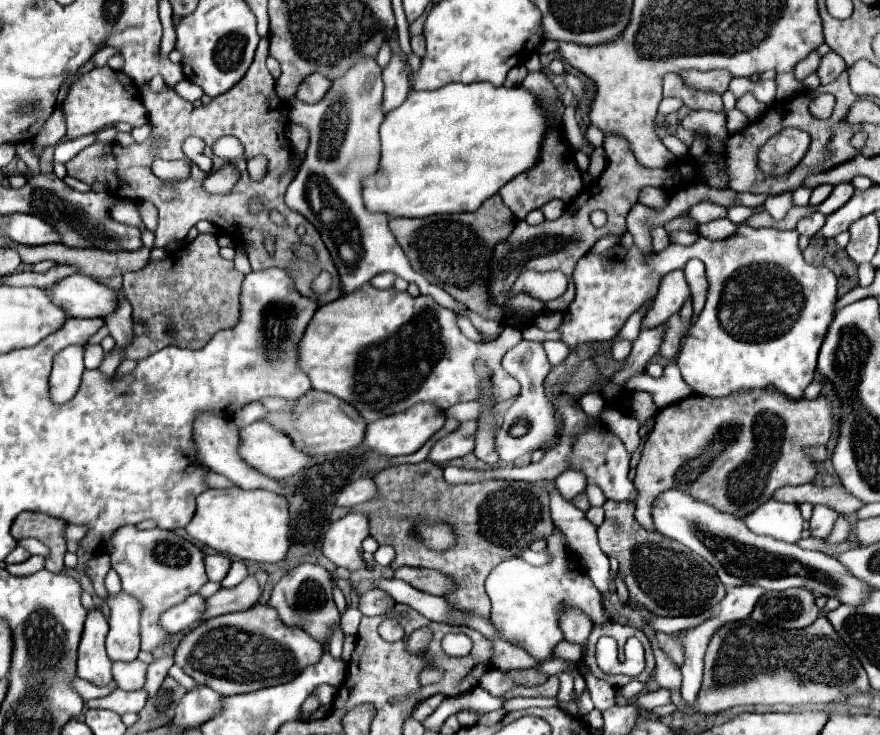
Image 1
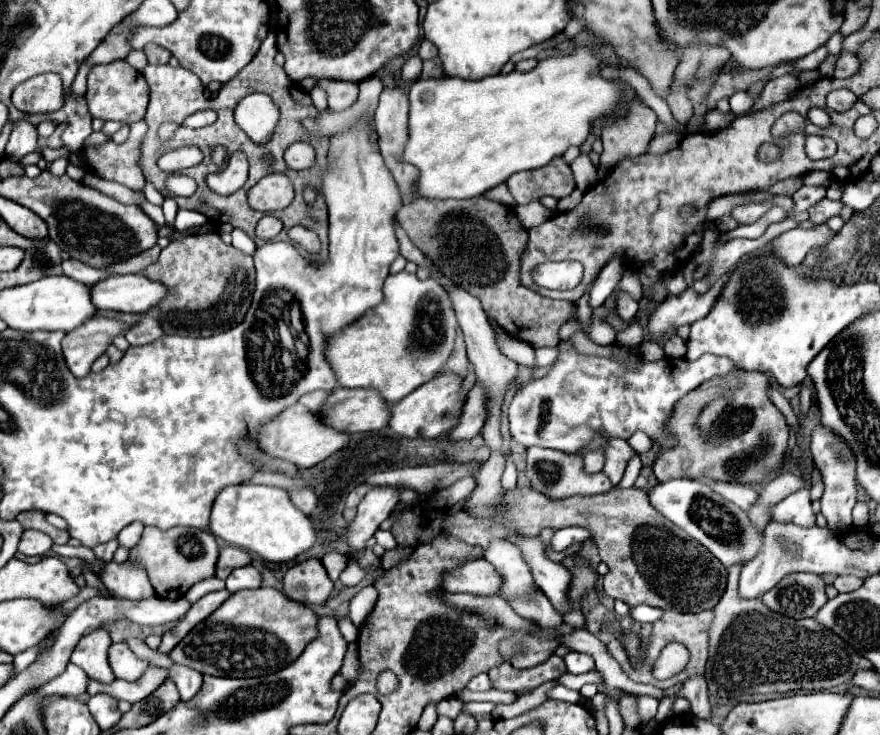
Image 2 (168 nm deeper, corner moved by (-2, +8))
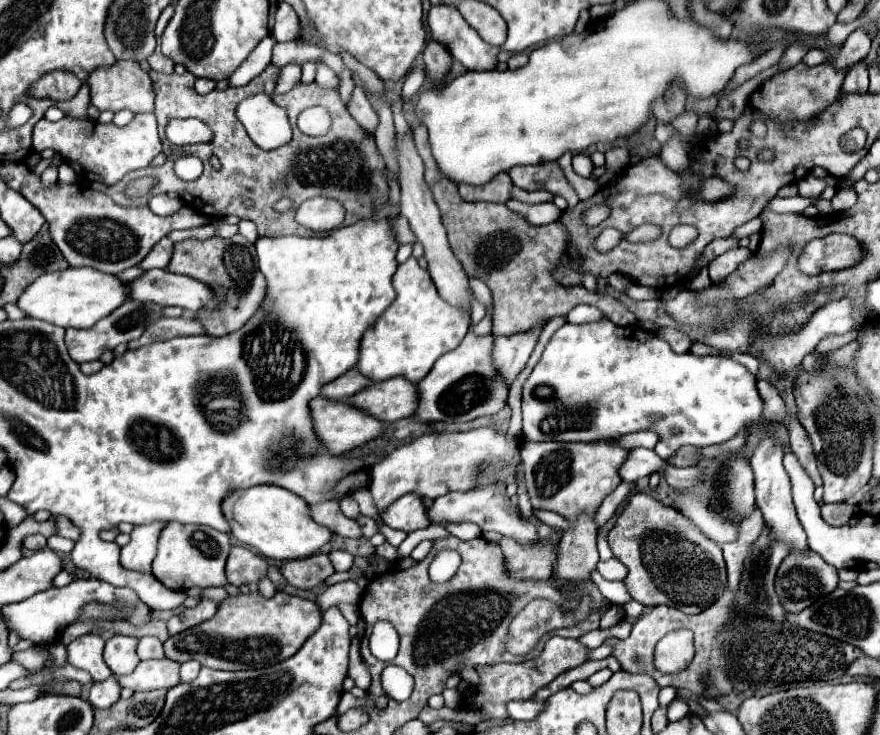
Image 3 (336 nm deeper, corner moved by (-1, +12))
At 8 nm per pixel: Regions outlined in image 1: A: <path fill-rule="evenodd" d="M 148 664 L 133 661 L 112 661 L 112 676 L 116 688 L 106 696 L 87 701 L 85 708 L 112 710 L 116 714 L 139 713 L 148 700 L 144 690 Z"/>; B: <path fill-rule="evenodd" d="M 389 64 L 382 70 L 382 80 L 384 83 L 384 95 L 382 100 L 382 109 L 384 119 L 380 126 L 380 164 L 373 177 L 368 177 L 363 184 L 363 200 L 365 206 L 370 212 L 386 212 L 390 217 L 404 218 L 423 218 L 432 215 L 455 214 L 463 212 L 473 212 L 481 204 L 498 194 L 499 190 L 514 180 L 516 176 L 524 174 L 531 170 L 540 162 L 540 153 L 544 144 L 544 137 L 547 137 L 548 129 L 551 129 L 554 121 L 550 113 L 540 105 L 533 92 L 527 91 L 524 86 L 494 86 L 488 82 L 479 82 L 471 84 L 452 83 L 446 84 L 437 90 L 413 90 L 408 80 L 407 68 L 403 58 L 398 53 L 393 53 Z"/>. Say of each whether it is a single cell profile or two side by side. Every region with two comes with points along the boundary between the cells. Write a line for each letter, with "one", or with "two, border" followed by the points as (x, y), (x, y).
A: two, border (116, 687), (121, 687), (125, 690), (143, 689)
B: two, border (411, 88), (406, 98), (394, 110), (384, 115)

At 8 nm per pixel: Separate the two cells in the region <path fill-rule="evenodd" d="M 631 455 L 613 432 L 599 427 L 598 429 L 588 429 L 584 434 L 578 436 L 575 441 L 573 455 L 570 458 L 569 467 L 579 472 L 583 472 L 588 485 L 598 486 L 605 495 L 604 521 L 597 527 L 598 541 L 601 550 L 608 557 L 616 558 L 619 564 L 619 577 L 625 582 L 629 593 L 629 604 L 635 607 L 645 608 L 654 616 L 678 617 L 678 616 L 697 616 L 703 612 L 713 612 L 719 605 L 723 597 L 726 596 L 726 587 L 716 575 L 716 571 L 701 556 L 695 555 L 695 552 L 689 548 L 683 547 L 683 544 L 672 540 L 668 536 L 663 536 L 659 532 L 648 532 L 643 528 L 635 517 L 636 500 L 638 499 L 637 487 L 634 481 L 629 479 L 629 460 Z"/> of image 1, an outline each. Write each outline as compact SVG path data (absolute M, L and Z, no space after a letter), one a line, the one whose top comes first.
M599 427L598 429L588 429L584 434L578 436L575 441L573 455L570 458L569 467L579 472L583 472L588 485L598 486L605 498L617 502L634 502L638 499L637 487L634 481L629 479L629 460L631 455L613 432Z
M605 500L602 510L604 511L604 521L597 527L598 541L601 550L608 557L616 558L619 564L619 577L625 582L629 593L629 604L635 607L645 608L654 616L678 617L697 616L703 612L713 612L719 605L723 597L726 596L726 587L716 575L716 571L701 556L683 544L672 540L668 536L663 536L659 532L648 532L643 528L635 517L636 503L617 502Z

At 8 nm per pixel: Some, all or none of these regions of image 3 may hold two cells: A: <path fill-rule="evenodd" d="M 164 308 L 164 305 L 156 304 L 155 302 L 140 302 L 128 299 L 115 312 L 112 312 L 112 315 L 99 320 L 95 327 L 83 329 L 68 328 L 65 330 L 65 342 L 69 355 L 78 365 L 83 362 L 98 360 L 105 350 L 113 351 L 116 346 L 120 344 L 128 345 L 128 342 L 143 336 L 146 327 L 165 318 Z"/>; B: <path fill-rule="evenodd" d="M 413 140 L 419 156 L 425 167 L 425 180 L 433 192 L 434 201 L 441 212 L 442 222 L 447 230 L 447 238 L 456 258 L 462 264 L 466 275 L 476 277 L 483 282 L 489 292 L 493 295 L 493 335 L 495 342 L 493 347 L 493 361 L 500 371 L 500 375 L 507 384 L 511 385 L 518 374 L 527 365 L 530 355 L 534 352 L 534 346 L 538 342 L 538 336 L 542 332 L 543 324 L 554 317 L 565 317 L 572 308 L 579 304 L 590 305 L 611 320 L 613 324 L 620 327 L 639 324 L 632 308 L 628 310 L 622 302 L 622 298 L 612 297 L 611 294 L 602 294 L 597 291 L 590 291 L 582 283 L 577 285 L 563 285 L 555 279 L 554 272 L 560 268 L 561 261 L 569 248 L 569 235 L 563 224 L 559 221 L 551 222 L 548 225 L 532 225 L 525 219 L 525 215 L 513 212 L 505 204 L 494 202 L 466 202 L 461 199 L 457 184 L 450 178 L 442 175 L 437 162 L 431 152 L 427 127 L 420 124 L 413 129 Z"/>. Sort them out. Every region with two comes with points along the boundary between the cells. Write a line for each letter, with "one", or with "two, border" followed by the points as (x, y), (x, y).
A: one
B: two, border (542, 325), (537, 324), (525, 331), (495, 337)

